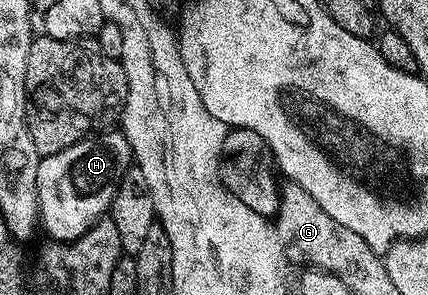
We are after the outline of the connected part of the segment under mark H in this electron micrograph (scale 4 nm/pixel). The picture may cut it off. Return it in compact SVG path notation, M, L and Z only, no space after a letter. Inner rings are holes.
M100 131L66 147L66 151L41 156L36 190L43 232L45 229L56 243L79 239L111 210L120 180L133 161L130 143L120 131Z

